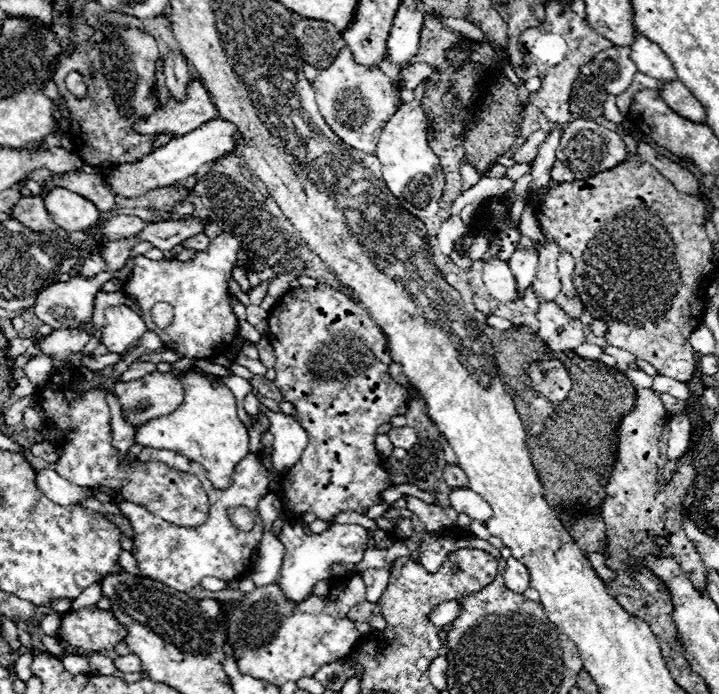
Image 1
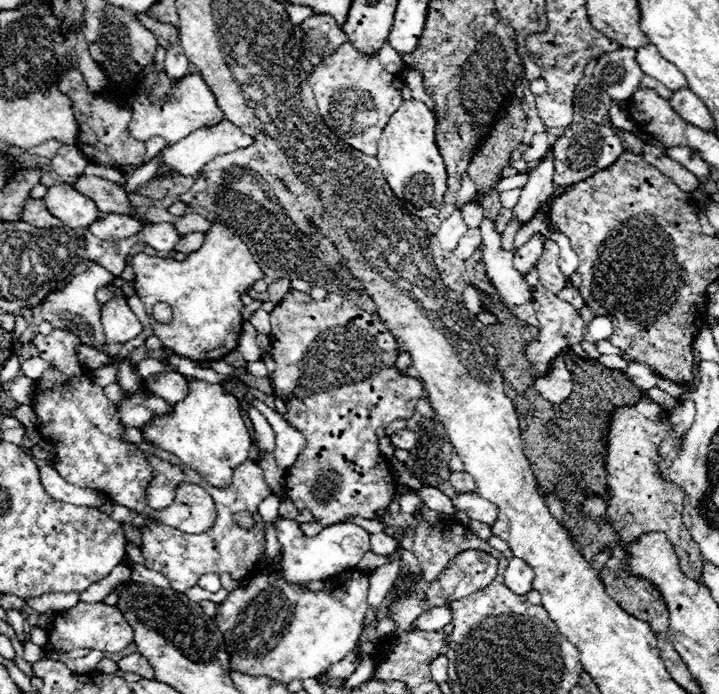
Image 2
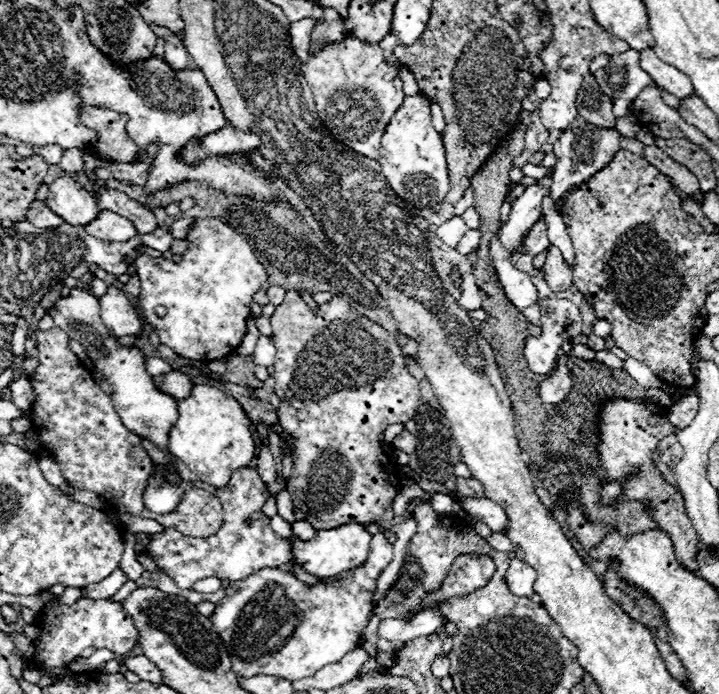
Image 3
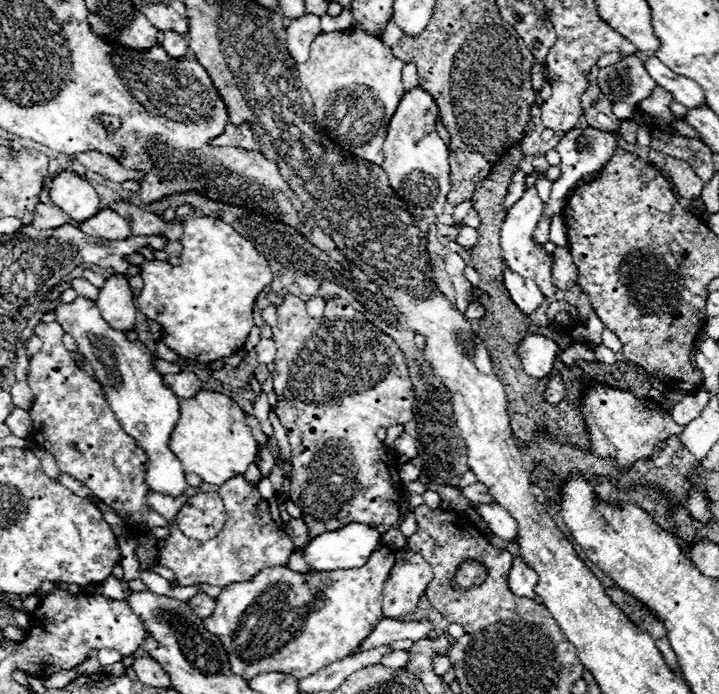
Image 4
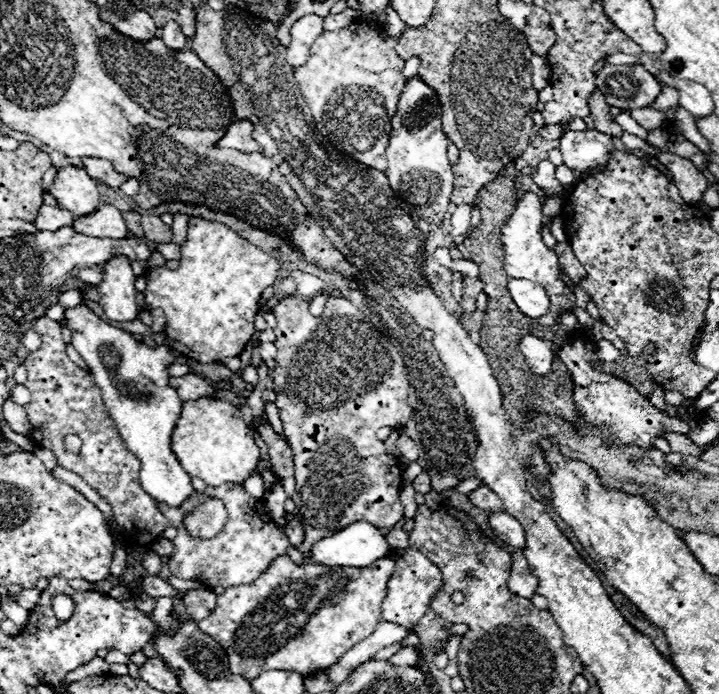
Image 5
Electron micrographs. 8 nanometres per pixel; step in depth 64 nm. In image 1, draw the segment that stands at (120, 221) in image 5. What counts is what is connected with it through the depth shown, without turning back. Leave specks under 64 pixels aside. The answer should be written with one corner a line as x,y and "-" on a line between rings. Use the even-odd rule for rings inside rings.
120,214
120,216
110,218
110,220
104,224
102,236
108,236
108,238
112,238
112,240
122,240
122,238
130,238
130,236
140,234
144,228
146,228
146,222
144,222
142,218

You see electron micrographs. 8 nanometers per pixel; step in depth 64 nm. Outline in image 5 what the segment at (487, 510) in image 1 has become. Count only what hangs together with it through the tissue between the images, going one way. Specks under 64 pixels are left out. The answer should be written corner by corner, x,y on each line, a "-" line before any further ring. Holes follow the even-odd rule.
506,512
500,514
488,514
488,522
494,530
494,534
512,548
524,548
524,530
518,524
516,518
512,518

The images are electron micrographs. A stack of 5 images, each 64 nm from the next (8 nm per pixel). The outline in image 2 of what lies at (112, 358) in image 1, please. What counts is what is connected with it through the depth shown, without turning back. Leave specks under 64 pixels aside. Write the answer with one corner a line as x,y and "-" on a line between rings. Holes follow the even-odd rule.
84,344
76,348
79,361
88,369
94,370
110,363
110,357

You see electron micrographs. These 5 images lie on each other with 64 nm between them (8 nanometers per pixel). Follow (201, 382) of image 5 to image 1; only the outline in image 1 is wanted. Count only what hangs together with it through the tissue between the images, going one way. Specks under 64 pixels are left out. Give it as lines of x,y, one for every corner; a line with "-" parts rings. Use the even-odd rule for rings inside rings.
156,372
156,374
148,374
148,378
142,380
134,380
134,382
116,382
114,386
114,396
120,402
122,408
122,418
126,424
138,428
142,424
146,424
150,418
162,416
162,414
170,414
172,410
176,410
182,400
184,400
184,388
178,382
178,378
170,372

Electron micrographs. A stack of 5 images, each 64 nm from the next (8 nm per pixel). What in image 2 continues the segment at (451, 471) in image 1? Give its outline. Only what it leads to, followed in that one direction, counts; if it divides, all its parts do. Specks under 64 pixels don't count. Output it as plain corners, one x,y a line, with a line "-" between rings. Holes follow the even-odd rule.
450,472
448,484
456,488
456,492
476,492
476,484
466,472

